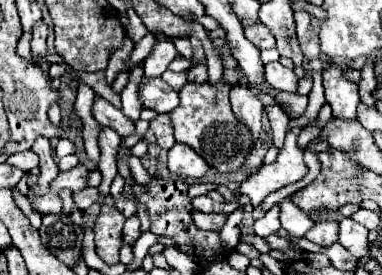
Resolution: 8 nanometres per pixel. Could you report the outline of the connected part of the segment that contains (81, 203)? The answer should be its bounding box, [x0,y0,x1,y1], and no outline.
[73,188,114,210]

